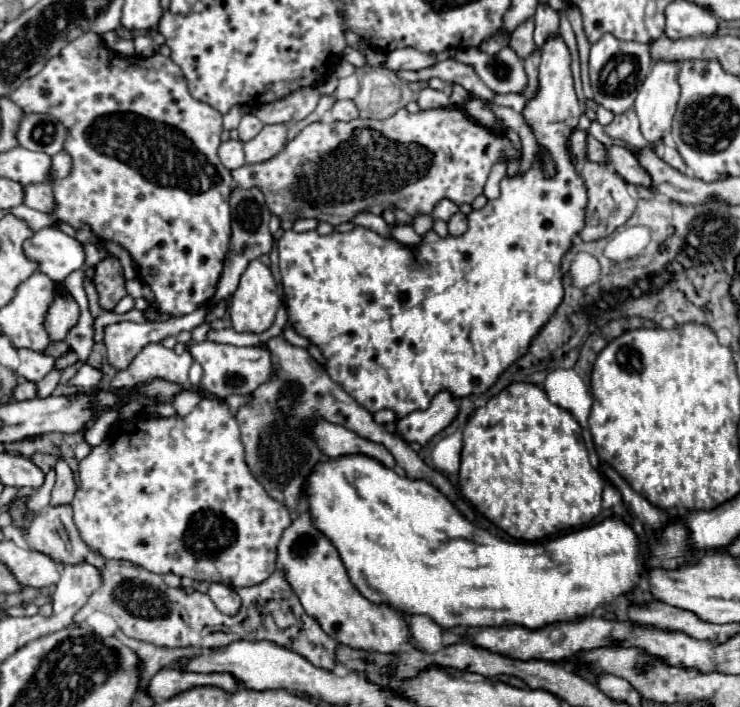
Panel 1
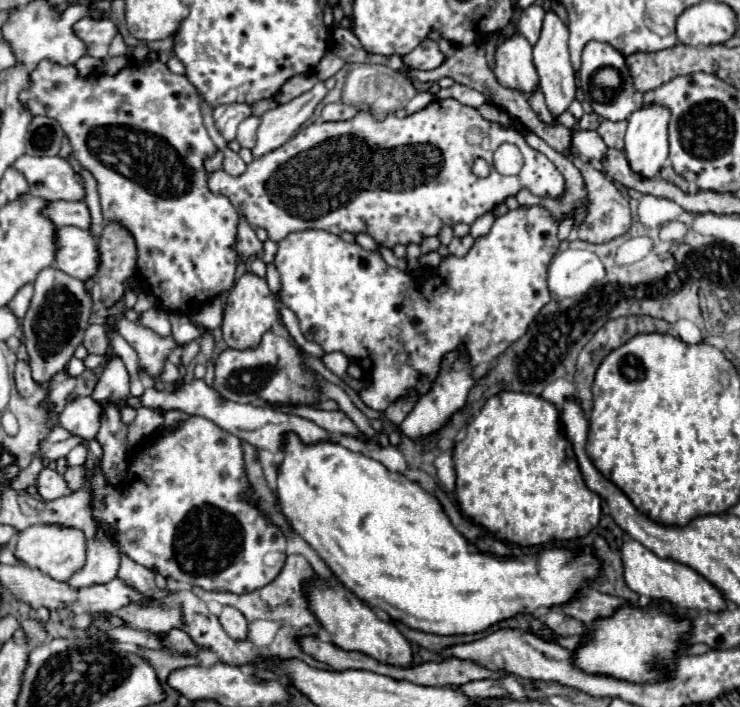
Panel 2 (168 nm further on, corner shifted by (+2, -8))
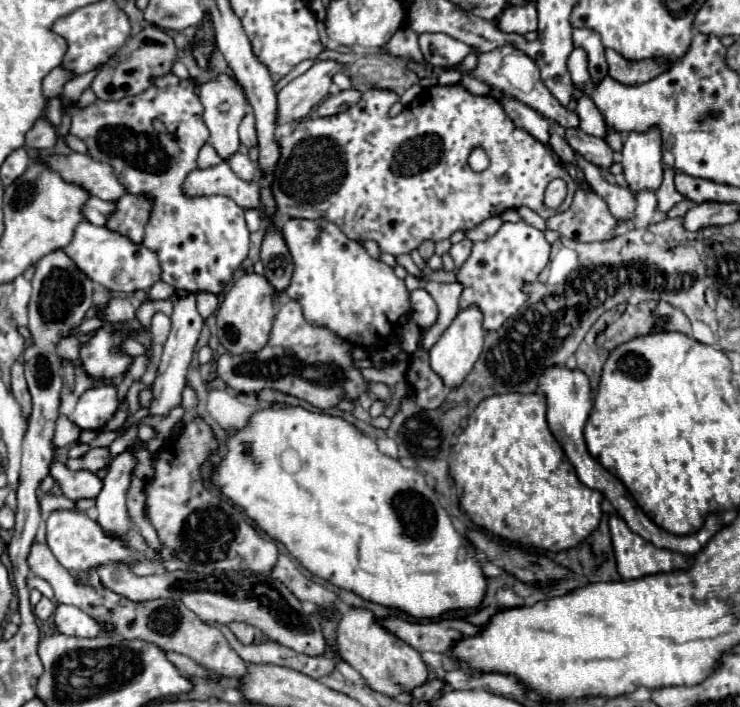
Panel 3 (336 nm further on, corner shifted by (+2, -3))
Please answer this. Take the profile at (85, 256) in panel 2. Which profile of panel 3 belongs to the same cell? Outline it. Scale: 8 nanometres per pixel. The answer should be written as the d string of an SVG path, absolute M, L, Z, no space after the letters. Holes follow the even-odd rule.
M82 221L76 227L74 239L68 247L64 247L64 251L68 251L68 257L80 267L80 271L84 271L92 281L104 285L110 291L132 293L138 289L148 289L162 275L162 269L154 251L150 251L142 243L130 241L128 237L108 227L96 227L90 221Z

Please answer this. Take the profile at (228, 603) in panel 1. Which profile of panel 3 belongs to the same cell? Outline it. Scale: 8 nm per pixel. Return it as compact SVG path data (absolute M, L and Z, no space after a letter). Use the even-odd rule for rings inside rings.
M234 621L234 623L230 623L230 629L232 629L232 633L236 635L236 639L238 639L240 643L244 643L244 645L250 645L250 643L254 641L256 629L254 629L252 625L248 625L248 623L240 623L240 621Z

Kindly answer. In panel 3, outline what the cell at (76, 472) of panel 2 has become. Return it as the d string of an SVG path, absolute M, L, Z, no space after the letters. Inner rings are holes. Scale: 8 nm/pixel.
M94 447L94 449L90 449L86 455L82 455L78 459L68 459L66 467L72 469L72 471L88 469L88 471L96 473L96 471L104 469L110 463L110 459L112 459L112 455L110 455L108 447Z

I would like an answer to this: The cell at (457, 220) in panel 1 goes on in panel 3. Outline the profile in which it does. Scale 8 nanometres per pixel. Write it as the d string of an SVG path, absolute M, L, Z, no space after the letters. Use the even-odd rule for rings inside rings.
M462 239L460 243L452 245L452 249L450 249L450 257L454 259L456 269L470 257L470 251L472 251L472 241L470 241L470 239Z

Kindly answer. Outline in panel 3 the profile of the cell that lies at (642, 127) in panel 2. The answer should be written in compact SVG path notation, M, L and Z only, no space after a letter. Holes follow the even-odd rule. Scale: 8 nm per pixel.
M658 129L628 133L622 149L622 167L628 189L636 195L644 189L658 189L662 183L662 139Z

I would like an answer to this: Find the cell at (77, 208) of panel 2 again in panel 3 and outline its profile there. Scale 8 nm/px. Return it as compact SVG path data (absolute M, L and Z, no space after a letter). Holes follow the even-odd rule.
M90 197L88 203L84 205L84 217L92 225L106 225L106 221L112 215L114 209L116 209L114 201L104 201L104 199L98 199L98 197Z

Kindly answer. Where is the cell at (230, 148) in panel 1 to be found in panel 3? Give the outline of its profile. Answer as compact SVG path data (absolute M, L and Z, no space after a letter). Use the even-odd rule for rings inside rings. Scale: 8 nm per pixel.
M236 153L228 163L230 163L232 171L234 171L240 179L244 179L244 181L252 181L252 179L256 179L256 175L258 175L256 163L252 163L250 157L246 157L246 155L242 157L240 153Z

